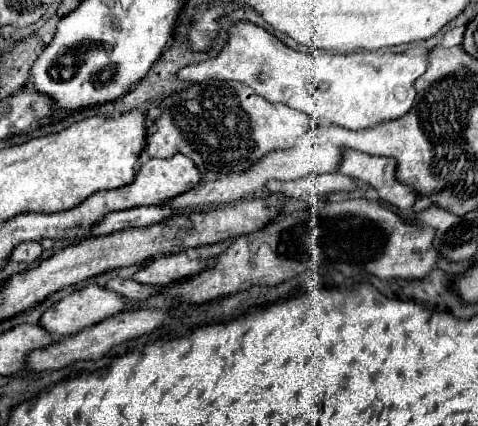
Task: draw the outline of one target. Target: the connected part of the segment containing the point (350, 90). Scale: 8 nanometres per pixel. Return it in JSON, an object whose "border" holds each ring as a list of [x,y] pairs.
{"border":[[[237,22],[231,28],[231,38],[219,56],[185,66],[179,72],[181,80],[239,80],[247,82],[257,94],[269,102],[281,102],[305,112],[313,120],[337,124],[349,130],[371,128],[379,122],[399,118],[409,112],[415,100],[413,82],[427,68],[427,56],[409,56],[397,52],[297,52],[287,48],[267,30]]]}

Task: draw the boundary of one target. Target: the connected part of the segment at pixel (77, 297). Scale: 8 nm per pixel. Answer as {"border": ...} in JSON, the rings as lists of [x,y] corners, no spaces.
{"border":[[[89,284],[85,286],[83,290],[79,292],[73,292],[71,296],[63,298],[61,302],[53,304],[43,316],[41,316],[41,326],[49,332],[49,334],[55,334],[55,338],[65,338],[65,336],[71,336],[71,334],[77,334],[121,310],[125,310],[127,306],[127,298],[123,298],[121,294],[109,290],[109,288],[103,288],[103,286],[97,286],[97,284]]]}

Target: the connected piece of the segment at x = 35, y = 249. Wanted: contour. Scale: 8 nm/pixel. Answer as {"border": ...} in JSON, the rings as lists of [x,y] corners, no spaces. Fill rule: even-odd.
{"border":[[[27,242],[23,246],[17,246],[17,250],[15,250],[15,254],[11,254],[11,258],[17,260],[17,262],[33,262],[41,254],[43,254],[43,246],[39,242],[35,242],[35,244]]]}

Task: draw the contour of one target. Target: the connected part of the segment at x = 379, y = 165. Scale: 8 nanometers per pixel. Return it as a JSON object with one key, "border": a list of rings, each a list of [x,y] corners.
{"border":[[[345,150],[339,172],[359,182],[371,184],[377,190],[379,198],[397,206],[399,210],[411,210],[417,200],[417,196],[411,192],[409,186],[403,186],[401,182],[397,182],[393,158]]]}

